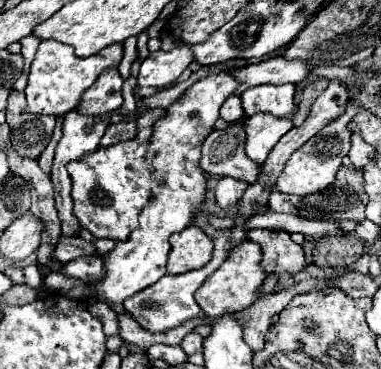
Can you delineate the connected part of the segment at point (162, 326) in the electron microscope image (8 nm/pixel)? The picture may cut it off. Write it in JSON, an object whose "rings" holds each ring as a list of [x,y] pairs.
{"rings":[[[221,230],[217,240],[215,240],[215,250],[213,250],[213,258],[209,264],[205,264],[201,270],[191,270],[185,274],[177,274],[177,276],[165,276],[161,278],[161,282],[155,282],[153,286],[149,286],[149,290],[141,290],[141,294],[133,294],[133,298],[127,298],[123,302],[125,310],[129,312],[138,322],[151,332],[165,332],[169,328],[175,328],[195,316],[201,314],[199,304],[195,302],[195,292],[201,288],[201,284],[205,282],[205,278],[215,272],[225,256],[227,256],[227,246],[229,246],[229,234],[231,230]]]}

